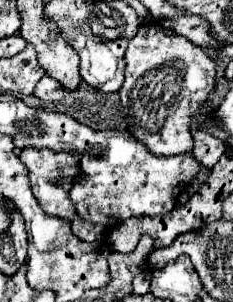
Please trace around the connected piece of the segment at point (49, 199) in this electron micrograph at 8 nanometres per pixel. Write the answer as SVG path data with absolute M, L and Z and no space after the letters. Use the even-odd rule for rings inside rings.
M25 148L19 154L21 162L27 166L27 178L33 190L33 196L37 198L39 206L43 208L43 212L47 212L49 216L57 216L61 220L69 220L71 222L71 230L74 235L79 234L80 220L75 218L75 210L73 204L69 200L69 184L73 184L73 178L77 174L77 160L71 154L55 154L51 150L33 150L33 148ZM73 220L73 221L71 221Z

